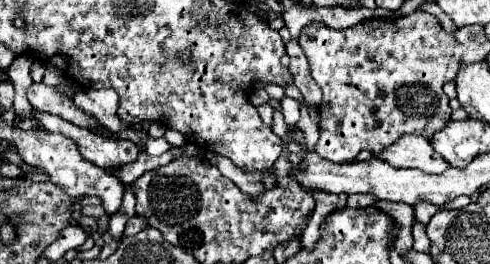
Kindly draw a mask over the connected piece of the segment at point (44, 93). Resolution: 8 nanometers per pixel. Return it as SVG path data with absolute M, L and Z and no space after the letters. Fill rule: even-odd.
M44 82L40 84L32 84L26 92L30 104L42 112L50 112L50 114L56 114L80 128L88 128L90 132L94 134L100 134L102 130L102 136L106 138L116 138L114 132L110 132L108 128L104 128L96 118L92 118L90 114L86 114L82 108L78 108L72 100L72 96L68 92L62 92L60 88L56 86L46 86Z

